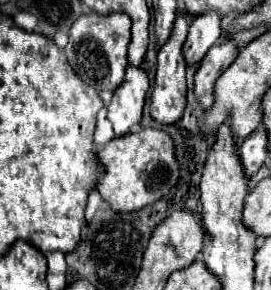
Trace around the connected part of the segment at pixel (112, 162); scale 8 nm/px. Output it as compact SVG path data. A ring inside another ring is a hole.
M142 128L140 132L118 136L100 146L96 156L104 168L96 190L116 212L134 212L168 196L180 178L172 138L158 128Z

